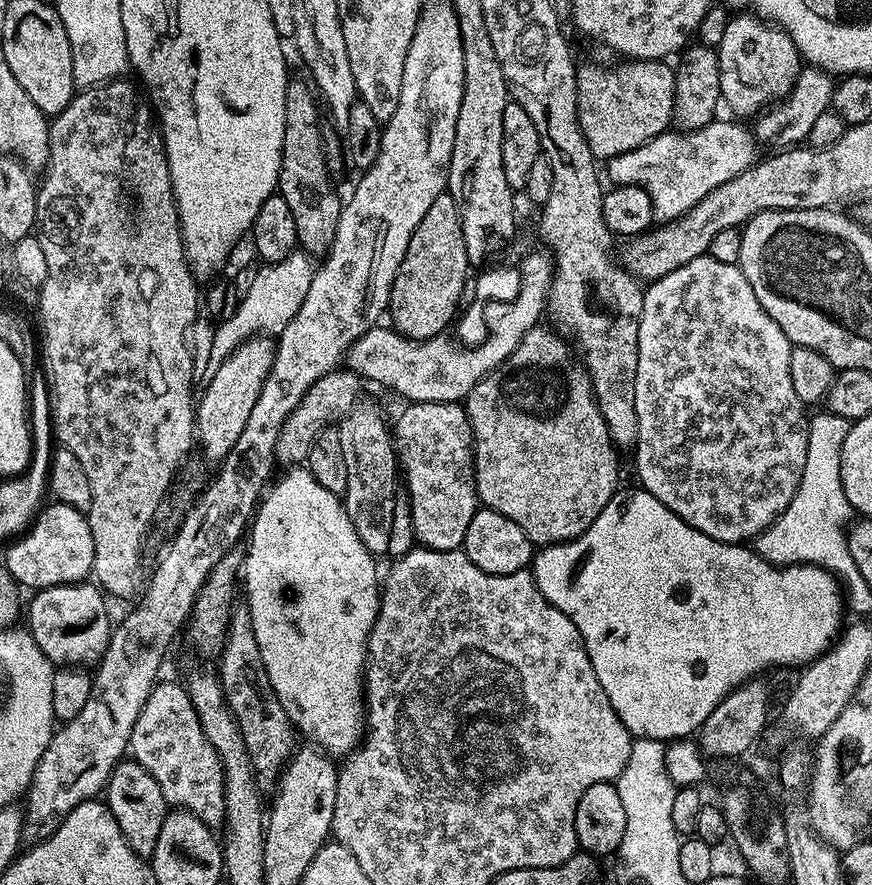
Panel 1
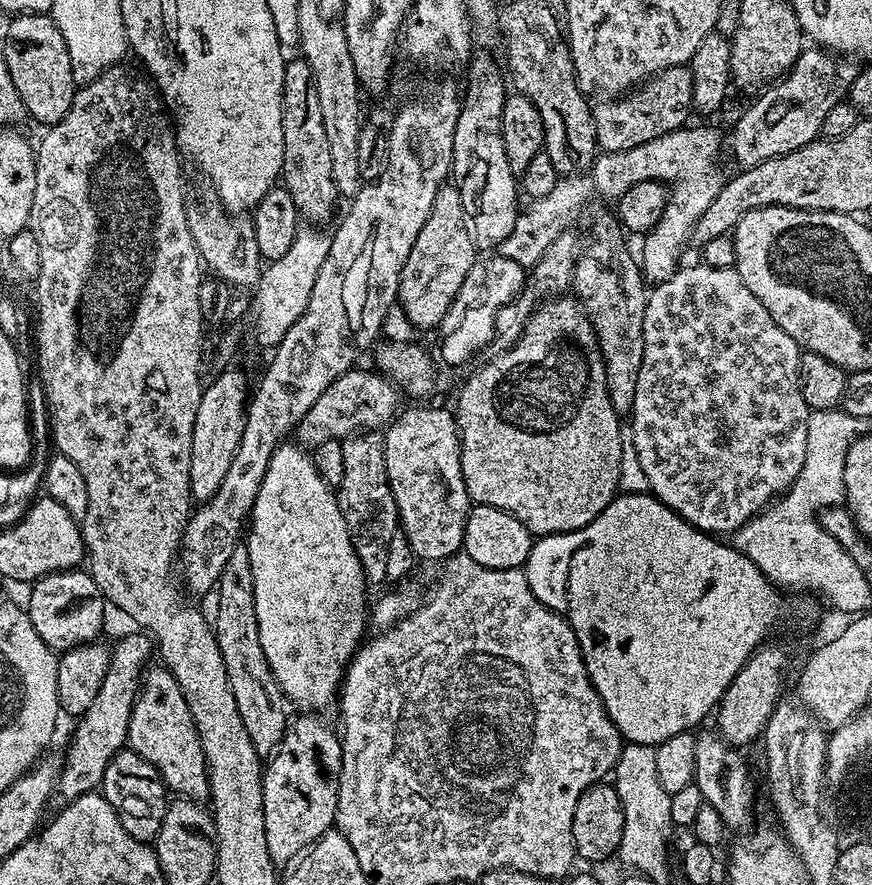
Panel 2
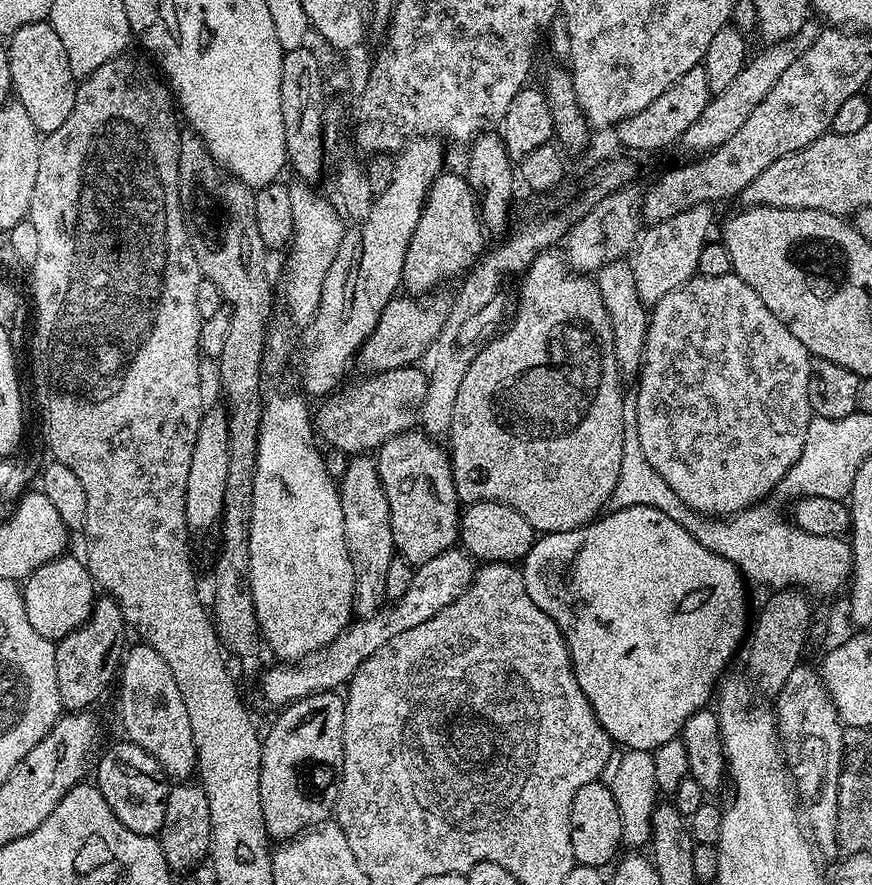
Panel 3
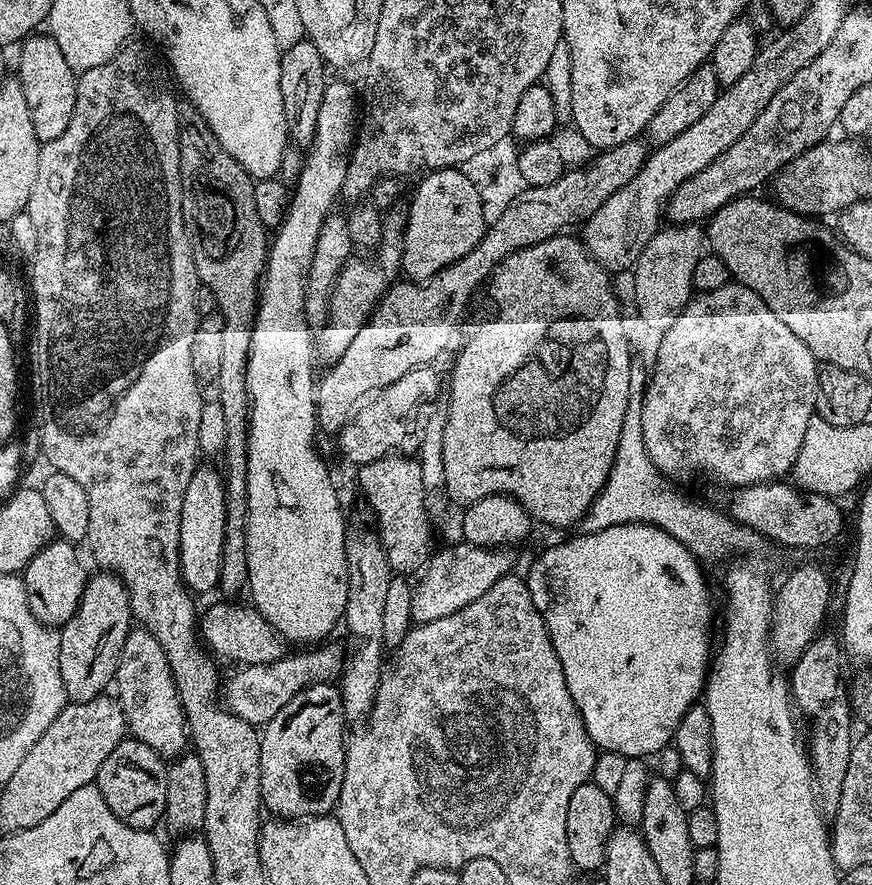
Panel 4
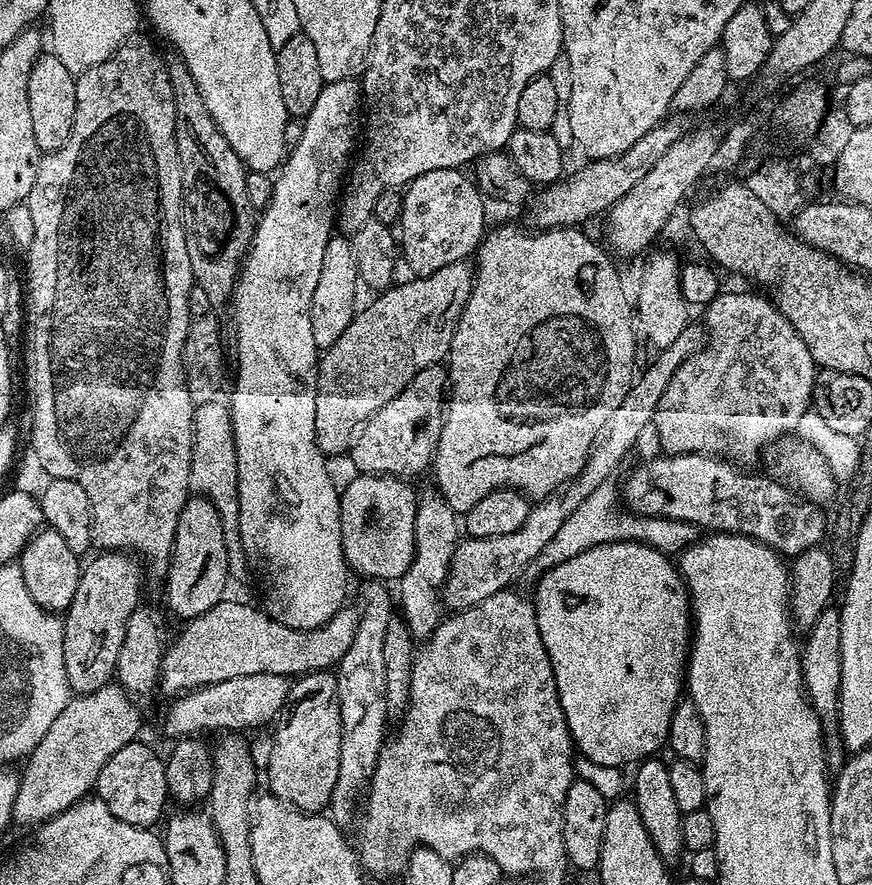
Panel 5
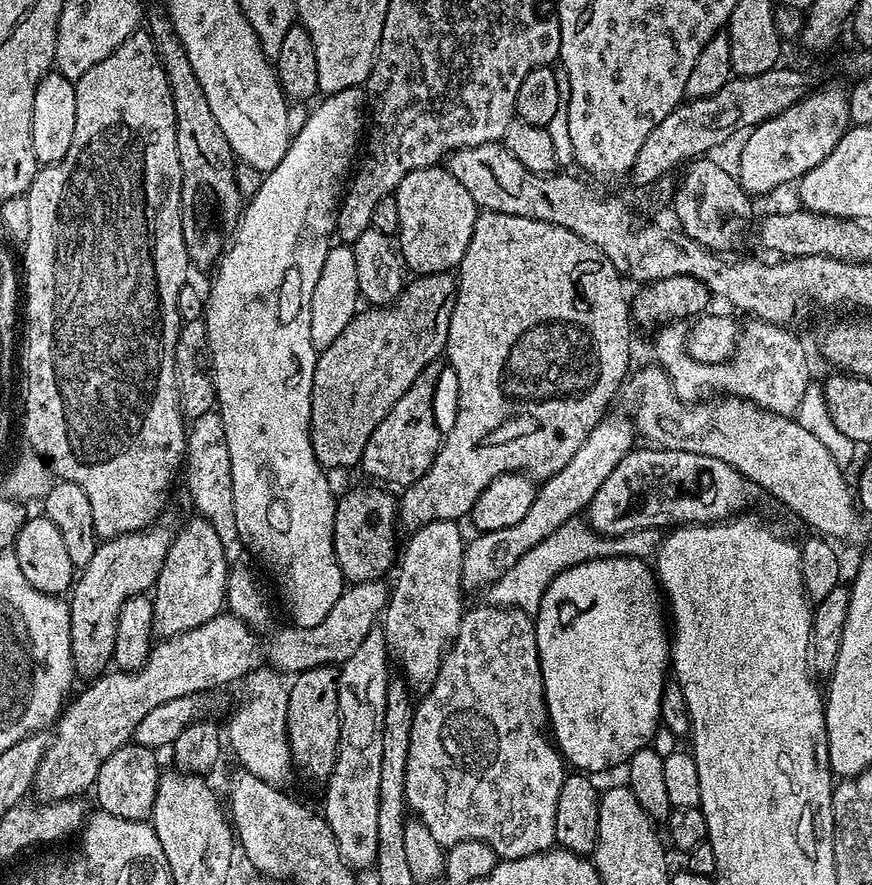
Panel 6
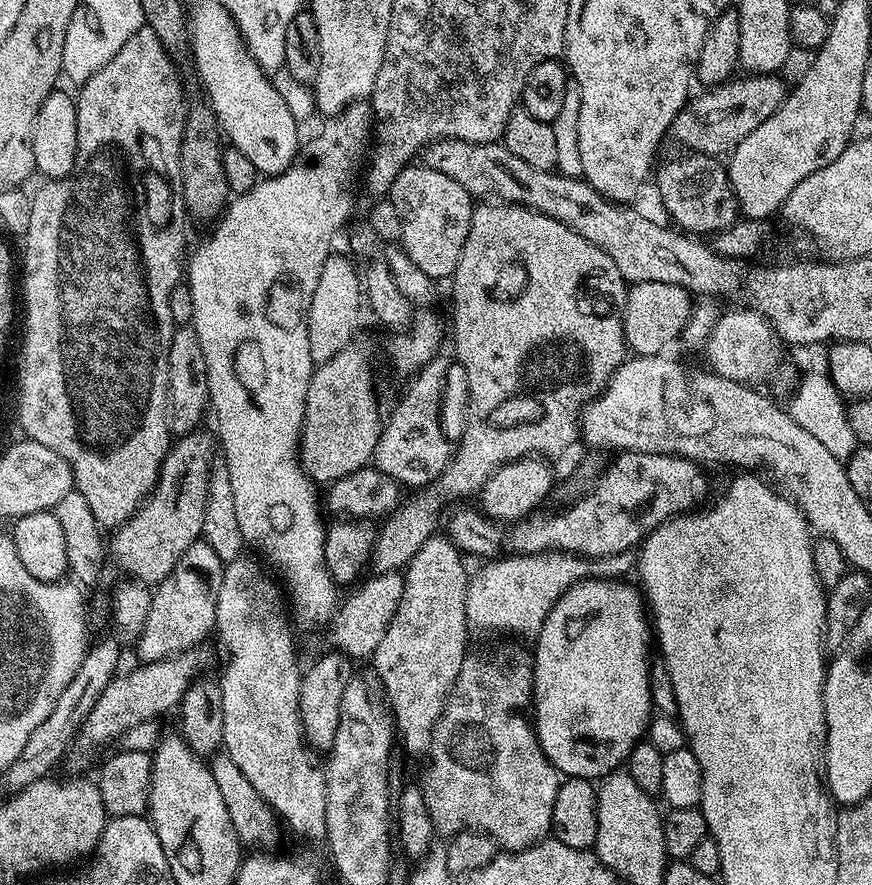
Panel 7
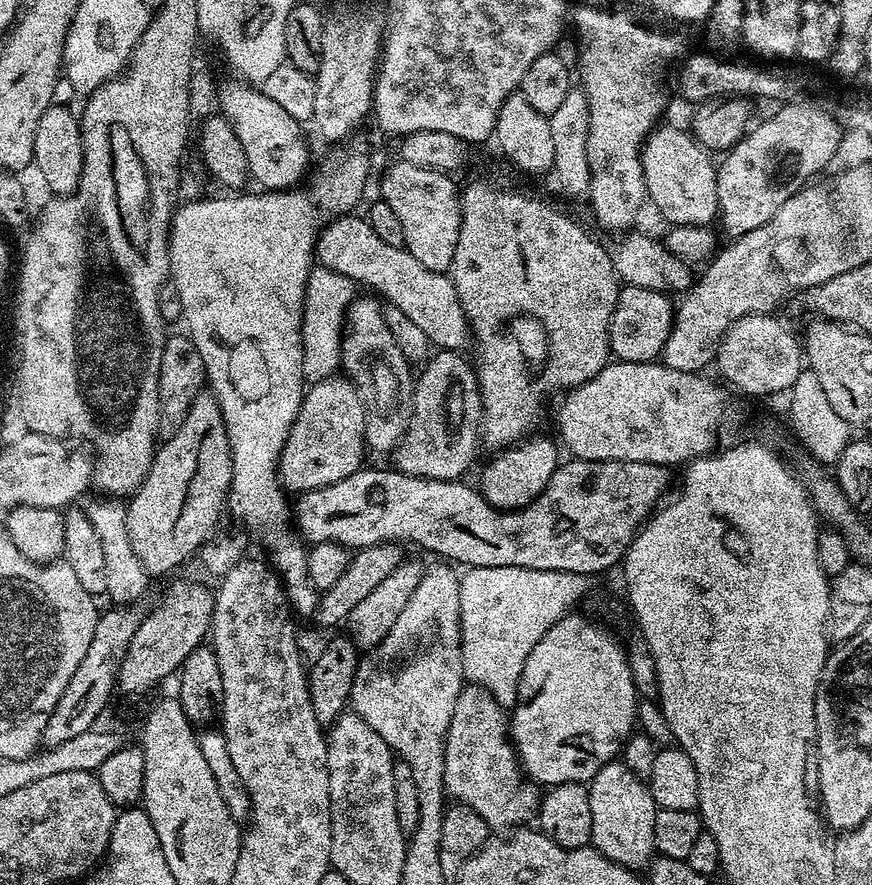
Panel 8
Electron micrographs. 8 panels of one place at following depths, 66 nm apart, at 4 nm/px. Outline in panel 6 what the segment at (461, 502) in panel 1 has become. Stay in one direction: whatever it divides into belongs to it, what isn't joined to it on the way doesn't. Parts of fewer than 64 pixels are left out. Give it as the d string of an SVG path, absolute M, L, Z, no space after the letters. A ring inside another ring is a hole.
M372 486L376 488L356 488L353 492L348 492L345 496L341 495L336 501L336 513L334 514L334 558L338 562L338 566L342 570L345 581L349 585L361 584L362 582L370 582L371 580L379 580L381 578L387 577L387 572L393 571L394 565L398 560L398 546L396 550L396 512L398 516L398 500L391 496L389 489L384 486Z

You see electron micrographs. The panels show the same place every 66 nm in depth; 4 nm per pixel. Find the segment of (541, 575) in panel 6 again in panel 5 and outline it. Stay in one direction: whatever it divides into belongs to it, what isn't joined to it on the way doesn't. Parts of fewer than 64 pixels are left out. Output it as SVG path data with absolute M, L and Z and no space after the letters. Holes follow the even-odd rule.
M612 482L598 486L572 513L558 529L558 534L546 543L535 560L535 567L547 570L566 562L574 554L593 548L599 544L609 544L615 540L636 540L640 544L649 544L665 554L676 554L696 543L698 528L685 520L671 520L665 516L641 516L625 510L618 503L618 488ZM616 500L617 504L616 505ZM620 508L621 509L620 509Z

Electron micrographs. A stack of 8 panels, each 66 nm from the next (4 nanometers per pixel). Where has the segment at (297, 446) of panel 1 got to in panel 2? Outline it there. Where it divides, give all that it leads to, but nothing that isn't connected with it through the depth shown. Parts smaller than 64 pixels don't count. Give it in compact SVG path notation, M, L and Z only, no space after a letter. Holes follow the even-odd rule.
M360 366L352 368L346 374L339 376L334 382L330 382L330 386L326 386L326 390L322 390L318 402L314 402L314 406L310 406L308 413L296 425L294 429L295 443L311 450L322 446L322 442L330 442L331 440L343 442L349 436L363 434L369 430L380 430L392 423L398 409L401 407L401 393L396 385L391 380L381 376L379 371L363 372L362 368Z

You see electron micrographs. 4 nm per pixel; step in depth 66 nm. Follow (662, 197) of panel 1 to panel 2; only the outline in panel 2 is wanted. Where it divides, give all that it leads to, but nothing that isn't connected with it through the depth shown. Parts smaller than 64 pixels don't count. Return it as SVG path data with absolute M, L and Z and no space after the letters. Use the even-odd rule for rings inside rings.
M685 126L670 134L662 134L662 138L652 138L650 142L642 142L642 146L630 146L630 150L601 151L597 155L596 161L592 163L590 175L572 174L562 178L554 186L554 190L550 190L550 194L537 200L529 199L528 205L517 211L514 230L510 230L510 238L506 238L506 242L500 244L499 255L513 259L524 269L531 270L538 262L538 258L542 258L542 254L546 254L546 246L550 246L550 242L554 242L561 234L573 227L572 223L579 218L580 210L585 206L592 188L602 199L615 202L622 194L626 194L626 190L630 190L630 186L638 186L638 182L656 180L670 189L668 201L662 210L662 218L658 218L658 222L652 227L651 232L643 237L644 249L638 252L638 263L640 271L644 273L645 281L657 285L661 284L663 280L669 280L675 274L676 269L681 267L680 255L683 254L688 240L690 244L693 239L698 218L702 218L702 214L706 214L707 208L710 207L710 202L714 202L714 198L718 198L726 179L724 168L720 165L720 151L723 148L725 151L726 148L725 137L723 140L712 128L692 127Z

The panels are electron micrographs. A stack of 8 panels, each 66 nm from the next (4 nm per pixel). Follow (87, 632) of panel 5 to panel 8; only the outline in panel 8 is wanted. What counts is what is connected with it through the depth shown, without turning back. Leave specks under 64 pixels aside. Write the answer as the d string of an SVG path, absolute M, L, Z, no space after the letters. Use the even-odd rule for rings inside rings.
M201 390L197 392L182 426L157 447L146 478L126 504L126 534L130 536L130 546L134 546L134 554L138 554L149 577L164 576L174 571L183 560L199 553L216 530L216 522L220 518L220 511L223 508L225 511L231 487L232 459L222 410L211 391Z

